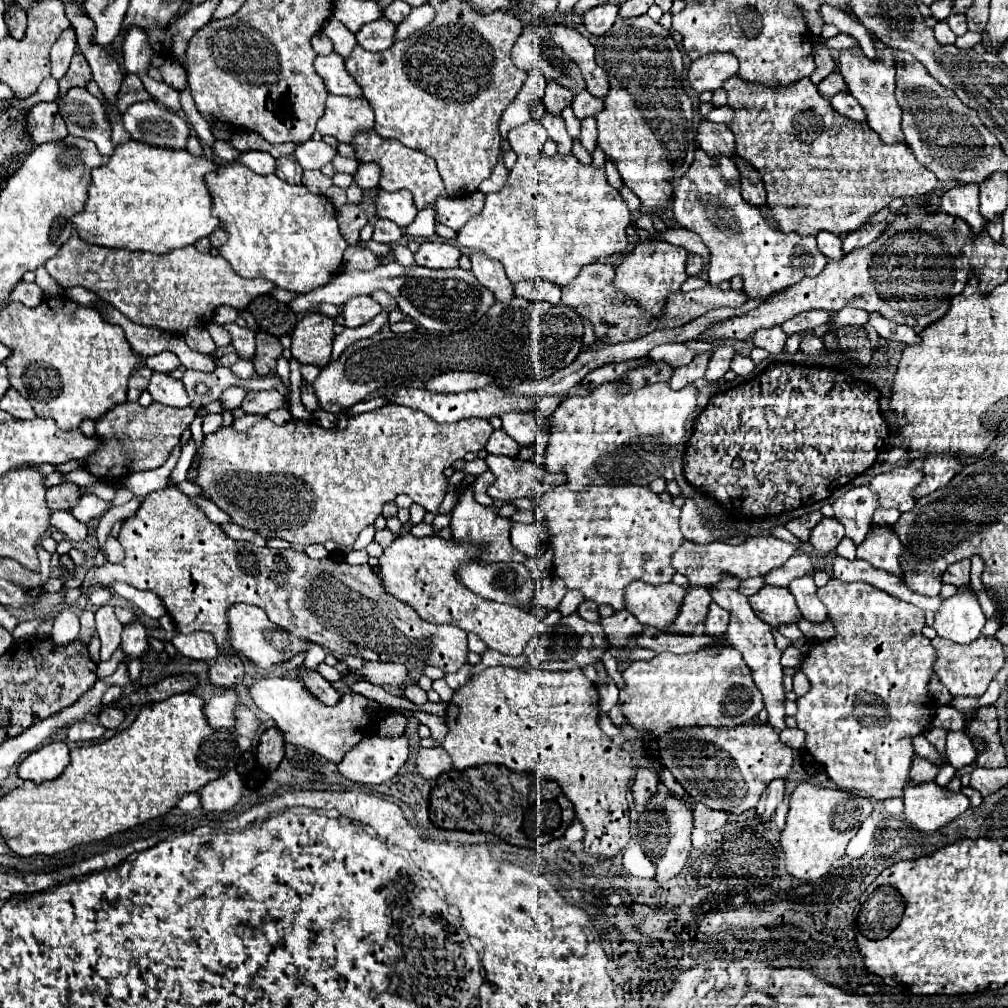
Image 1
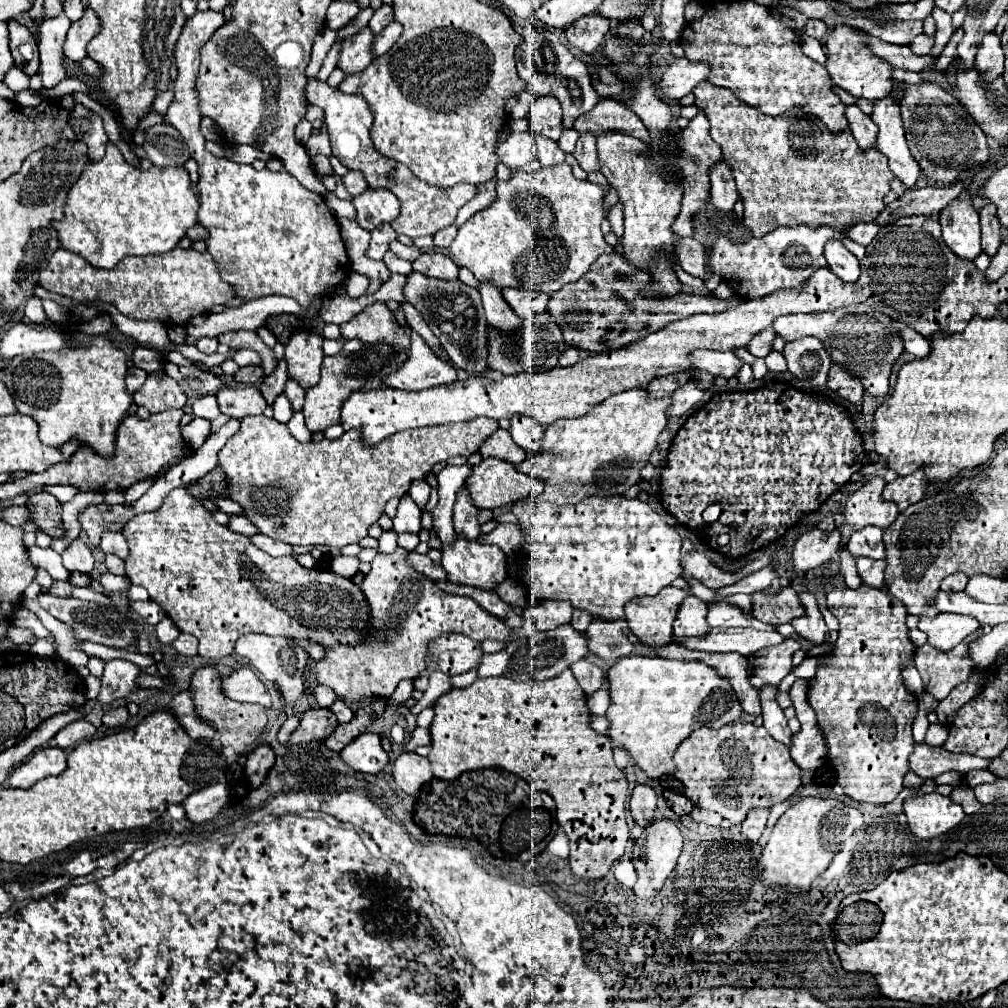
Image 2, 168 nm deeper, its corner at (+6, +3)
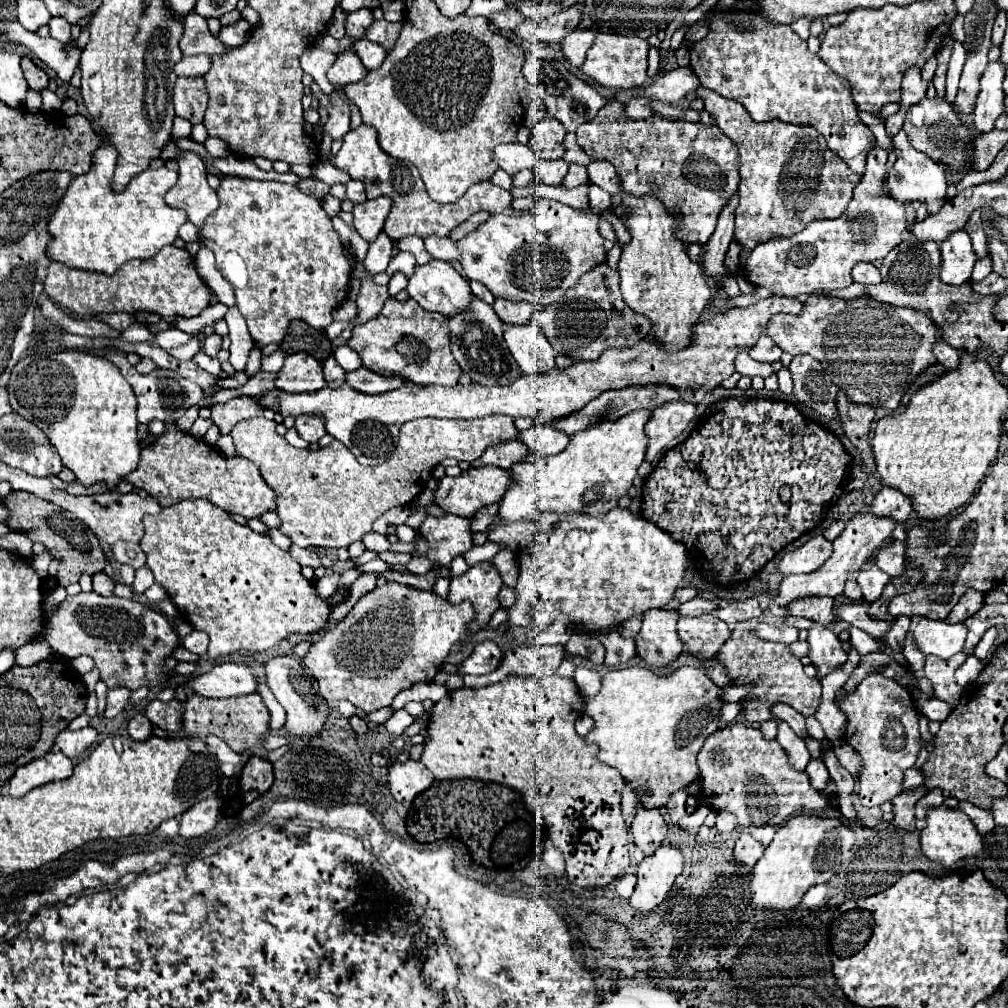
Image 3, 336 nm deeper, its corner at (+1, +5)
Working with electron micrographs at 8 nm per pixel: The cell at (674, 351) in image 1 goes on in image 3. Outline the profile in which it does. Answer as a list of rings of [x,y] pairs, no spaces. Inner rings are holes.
[[[743,352],[743,354],[737,354],[737,358],[735,358],[735,372],[737,374],[741,374],[741,376],[763,376],[763,378],[767,378],[769,374],[773,374],[775,370],[769,366],[769,364],[759,364],[759,362],[755,362],[751,356],[749,356],[749,352]]]

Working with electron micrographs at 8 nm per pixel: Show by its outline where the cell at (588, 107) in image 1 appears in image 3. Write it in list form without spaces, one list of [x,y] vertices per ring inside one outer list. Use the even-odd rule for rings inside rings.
[[[611,100],[607,106],[599,110],[599,114],[591,122],[579,126],[577,144],[587,154],[609,160],[617,168],[621,184],[629,194],[637,196],[655,190],[667,208],[683,214],[683,226],[679,230],[679,238],[683,238],[685,242],[705,244],[709,240],[709,236],[715,230],[719,212],[723,210],[723,206],[727,204],[727,200],[731,198],[731,194],[737,190],[739,184],[737,148],[727,136],[721,134],[721,130],[717,130],[715,124],[671,120],[663,116],[651,116],[647,120],[631,120],[627,118],[627,114],[623,114],[623,104]]]

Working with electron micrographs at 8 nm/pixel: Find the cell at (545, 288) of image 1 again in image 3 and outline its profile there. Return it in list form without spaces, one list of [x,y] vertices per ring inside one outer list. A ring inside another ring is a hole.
[[[495,298],[493,308],[497,316],[509,324],[527,324],[539,310],[537,306],[531,306],[531,302],[511,302],[507,298]]]

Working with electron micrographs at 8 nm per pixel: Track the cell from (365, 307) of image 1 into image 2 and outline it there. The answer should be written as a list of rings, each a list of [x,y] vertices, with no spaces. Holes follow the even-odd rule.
[[[382,302],[368,306],[364,312],[354,316],[354,320],[340,324],[340,332],[344,340],[356,338],[366,346],[378,346],[378,344],[394,346],[392,360],[396,364],[408,360],[410,332],[396,322],[394,312],[390,312],[388,306]]]

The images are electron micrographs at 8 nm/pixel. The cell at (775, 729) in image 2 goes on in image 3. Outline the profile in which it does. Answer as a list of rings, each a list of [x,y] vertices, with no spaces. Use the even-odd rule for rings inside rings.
[[[783,720],[777,722],[777,730],[779,730],[779,732],[777,732],[777,740],[779,740],[779,744],[787,750],[791,764],[793,764],[797,770],[805,770],[805,766],[807,766],[807,762],[809,762],[809,758],[811,758],[811,754],[809,754],[805,742],[791,730],[791,726],[789,726],[787,722],[783,722]]]

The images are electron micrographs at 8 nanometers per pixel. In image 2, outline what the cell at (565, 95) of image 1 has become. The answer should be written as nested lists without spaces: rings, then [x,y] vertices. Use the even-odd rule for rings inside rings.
[[[552,96],[538,98],[530,108],[528,120],[530,120],[530,130],[534,134],[542,134],[558,142],[562,134],[562,108],[558,100],[554,100]]]

